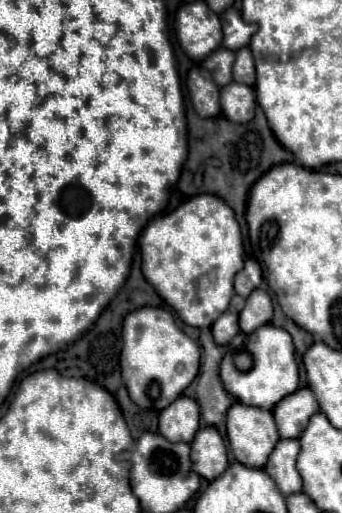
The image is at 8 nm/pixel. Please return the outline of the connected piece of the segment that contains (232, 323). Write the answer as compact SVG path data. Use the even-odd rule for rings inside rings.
M224 312L212 326L212 334L214 334L214 340L216 344L224 346L228 344L236 334L240 332L238 328L238 314L232 314L232 312Z

